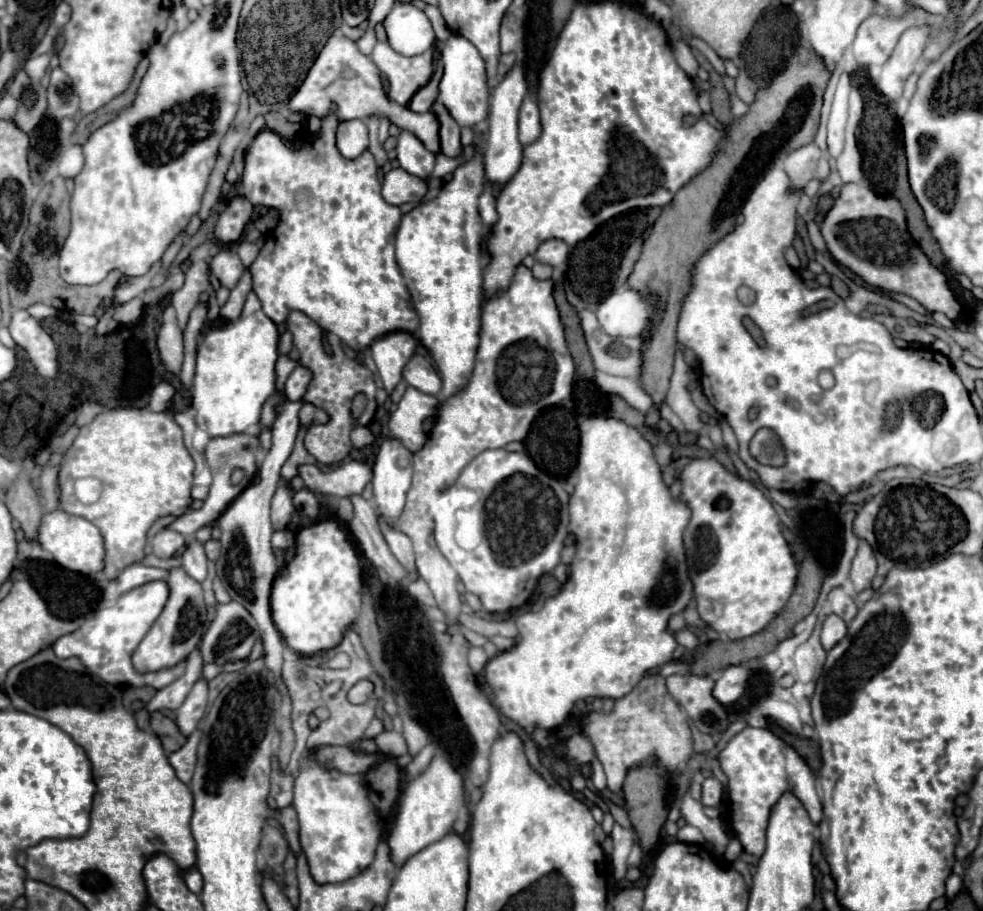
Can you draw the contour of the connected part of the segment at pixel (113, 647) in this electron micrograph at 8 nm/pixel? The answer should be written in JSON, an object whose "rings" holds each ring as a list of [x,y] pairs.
{"rings":[[[165,580],[137,586],[121,594],[115,606],[99,612],[95,618],[85,620],[79,630],[61,636],[55,642],[53,652],[57,652],[59,658],[77,656],[93,674],[101,676],[109,684],[153,686],[157,690],[165,688],[185,672],[185,664],[177,664],[177,668],[169,668],[169,672],[153,672],[153,676],[137,676],[137,672],[133,672],[133,664],[129,664],[129,652],[133,652],[133,648],[137,648],[137,644],[141,642],[141,636],[149,632],[149,628],[161,614],[167,598],[169,598],[169,586]]]}

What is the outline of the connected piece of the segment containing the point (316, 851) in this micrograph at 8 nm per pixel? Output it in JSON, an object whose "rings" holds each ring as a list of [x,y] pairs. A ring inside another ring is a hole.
{"rings":[[[313,756],[301,758],[301,774],[295,780],[293,804],[301,824],[301,830],[299,830],[301,848],[307,854],[311,876],[319,884],[345,882],[357,876],[357,872],[363,872],[373,862],[375,846],[379,844],[379,838],[383,834],[383,822],[375,814],[373,804],[369,804],[369,798],[365,796],[365,786],[361,784],[361,780],[363,780],[363,774],[341,774],[337,770],[325,770],[313,760]]]}

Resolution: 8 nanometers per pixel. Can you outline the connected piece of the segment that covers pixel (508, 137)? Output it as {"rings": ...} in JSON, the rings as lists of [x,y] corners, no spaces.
{"rings":[[[515,64],[507,72],[507,76],[493,88],[493,94],[491,94],[491,114],[489,114],[487,148],[485,148],[485,174],[489,182],[499,186],[505,186],[521,164],[523,148],[517,140],[517,114],[525,94],[527,94],[527,82],[525,82],[523,68],[519,64]]]}

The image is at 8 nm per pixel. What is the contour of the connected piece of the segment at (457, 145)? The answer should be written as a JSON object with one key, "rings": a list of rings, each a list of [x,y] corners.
{"rings":[[[435,102],[433,112],[437,114],[437,118],[441,122],[441,130],[439,130],[441,152],[445,156],[451,156],[451,158],[461,156],[463,148],[461,148],[461,128],[459,128],[459,124],[449,116],[449,112],[445,112],[445,106],[441,106],[439,102]]]}

